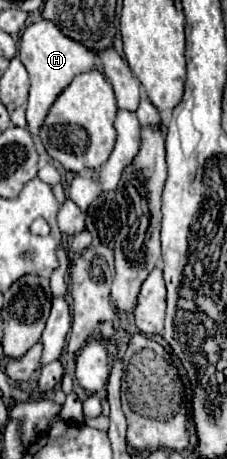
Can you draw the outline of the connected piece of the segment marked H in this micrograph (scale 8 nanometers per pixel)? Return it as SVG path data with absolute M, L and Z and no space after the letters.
M41 18L23 30L21 44L19 44L19 58L27 68L29 80L31 80L29 104L27 104L27 126L31 134L37 134L45 120L45 112L49 110L49 104L53 104L53 100L57 98L57 92L61 92L61 88L65 88L65 84L69 84L69 80L77 76L77 72L91 70L95 62L95 54L91 48L83 46L81 42L67 38L51 20Z

